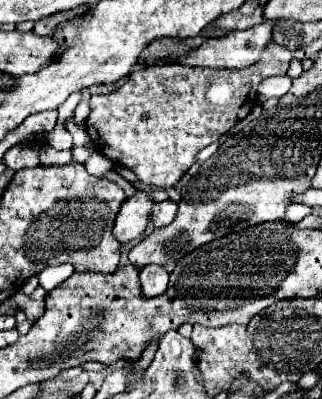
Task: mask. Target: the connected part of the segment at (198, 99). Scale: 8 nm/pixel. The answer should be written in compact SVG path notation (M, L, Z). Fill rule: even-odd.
M270 42L258 62L240 70L188 68L178 64L138 66L114 92L90 98L86 130L96 152L136 172L138 180L170 188L194 164L196 154L216 142L256 104L256 88L264 78L288 72L290 50Z

